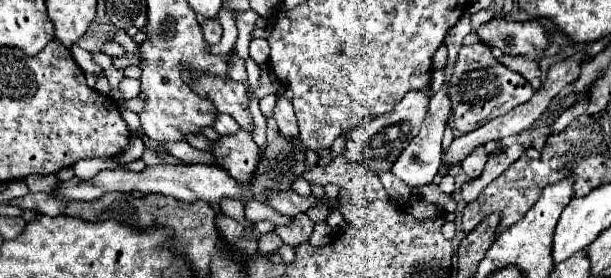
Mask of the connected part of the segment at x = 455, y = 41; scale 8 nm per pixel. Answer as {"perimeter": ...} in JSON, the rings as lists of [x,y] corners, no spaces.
{"perimeter":[[[461,17],[459,19],[459,23],[447,33],[447,37],[445,37],[445,45],[447,45],[447,49],[449,49],[449,65],[447,65],[447,71],[445,71],[445,83],[449,81],[449,77],[451,77],[451,67],[453,67],[453,63],[455,63],[455,59],[457,59],[457,53],[459,53],[459,49],[461,49],[461,39],[467,35],[471,31],[471,25],[469,25],[469,19],[467,17]]]}

